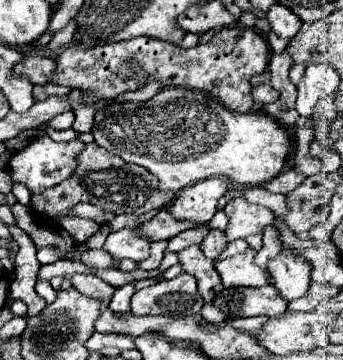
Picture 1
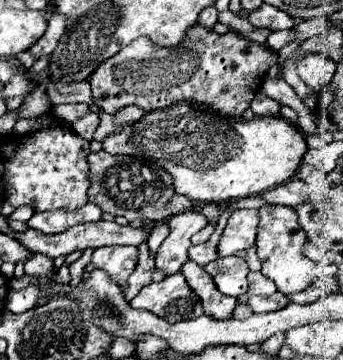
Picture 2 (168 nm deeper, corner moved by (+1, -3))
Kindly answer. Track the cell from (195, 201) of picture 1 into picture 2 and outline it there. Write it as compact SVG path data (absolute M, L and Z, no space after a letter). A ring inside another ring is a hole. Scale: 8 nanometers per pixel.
M187 211L181 215L173 215L169 219L169 227L171 233L169 237L161 243L155 261L157 261L157 271L165 273L165 275L173 275L177 271L181 271L181 267L185 265L187 257L187 249L191 247L191 235L197 233L199 229L203 229L207 225L207 217L197 213L197 211Z

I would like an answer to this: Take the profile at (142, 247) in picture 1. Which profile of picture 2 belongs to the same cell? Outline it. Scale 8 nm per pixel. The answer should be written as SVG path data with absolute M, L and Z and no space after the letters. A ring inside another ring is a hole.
M127 245L99 247L95 249L91 263L97 269L109 273L109 277L113 277L113 281L117 281L117 285L123 287L137 265L137 247L127 247Z

